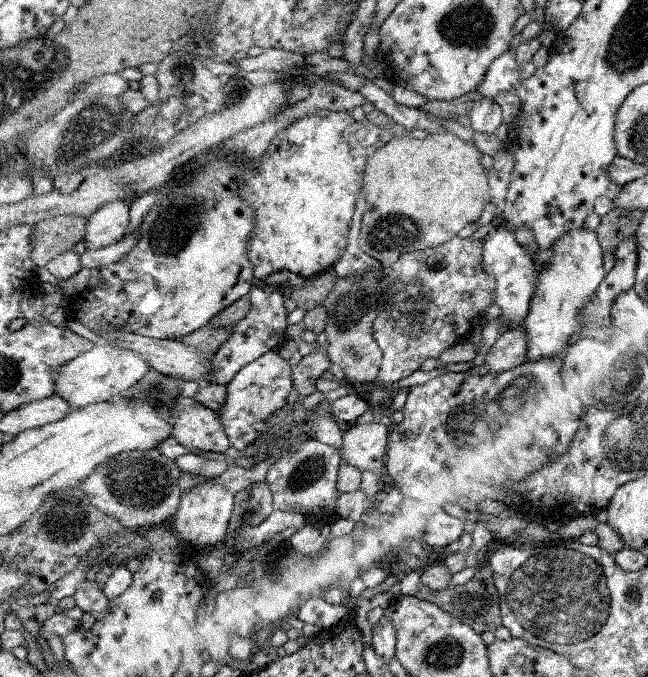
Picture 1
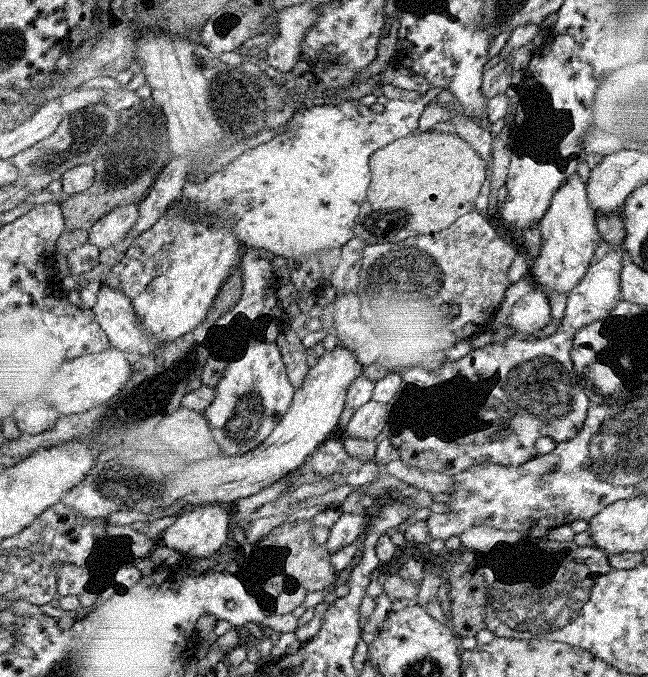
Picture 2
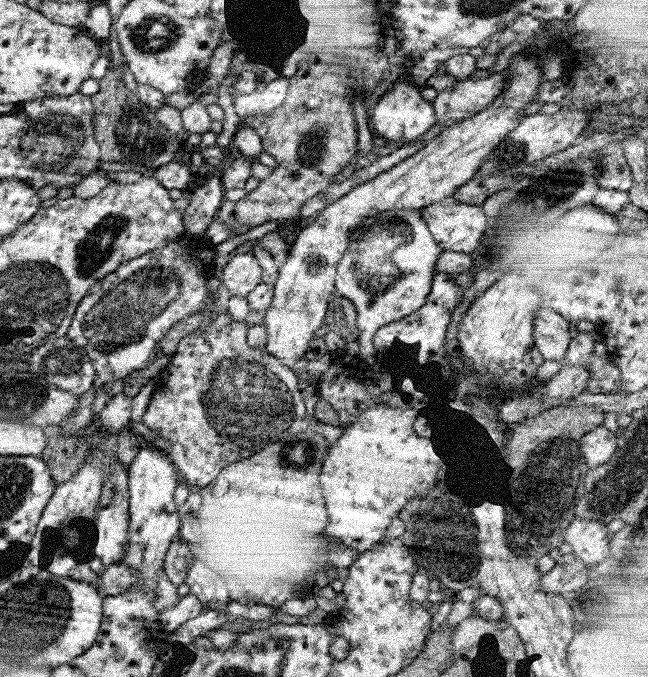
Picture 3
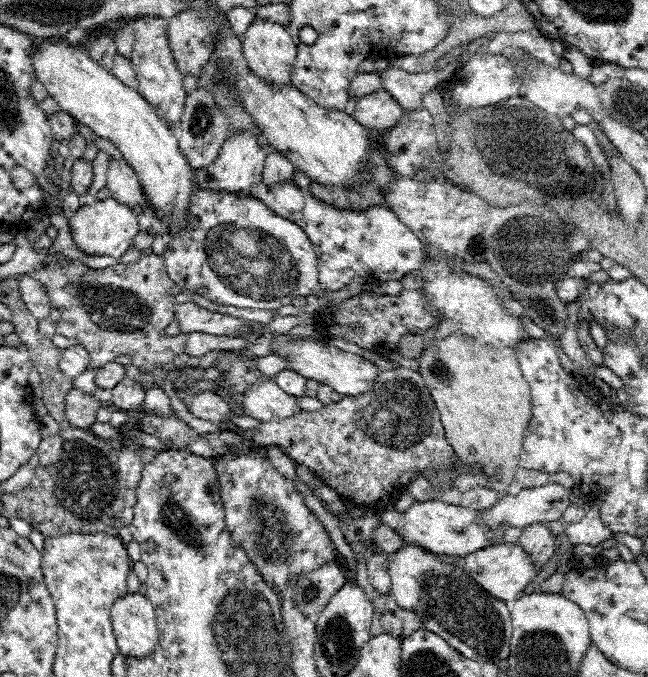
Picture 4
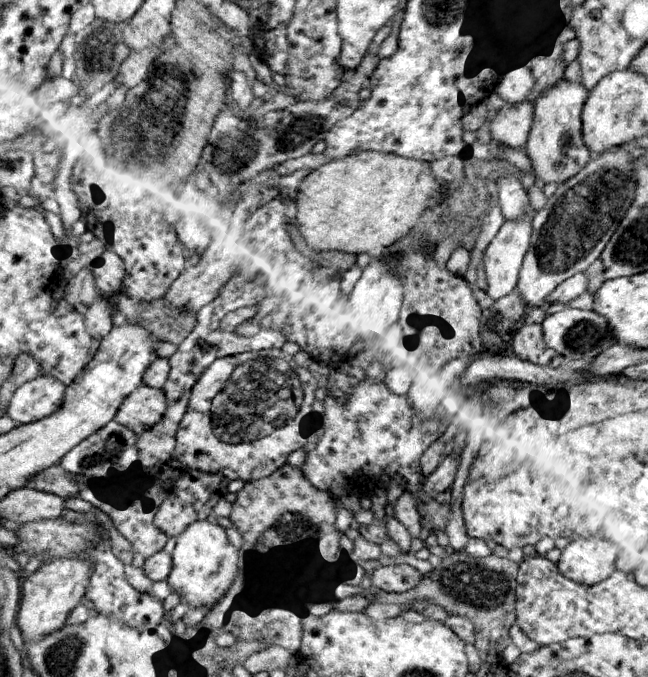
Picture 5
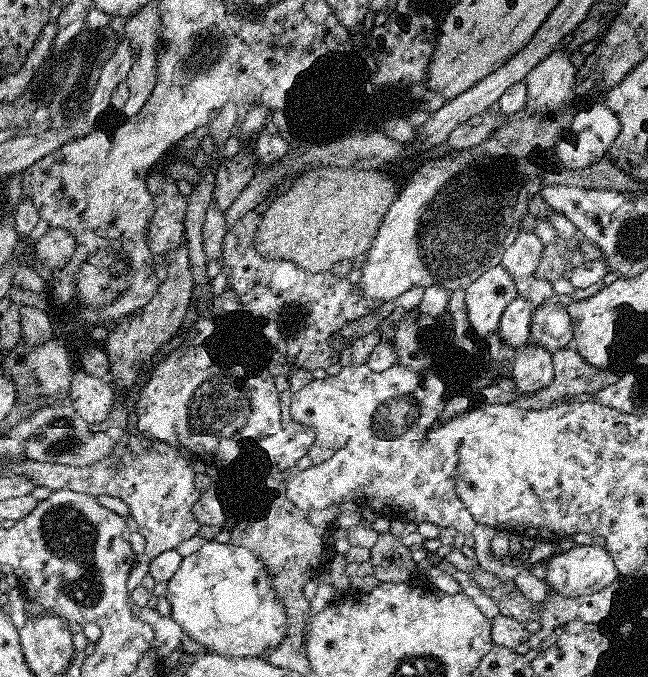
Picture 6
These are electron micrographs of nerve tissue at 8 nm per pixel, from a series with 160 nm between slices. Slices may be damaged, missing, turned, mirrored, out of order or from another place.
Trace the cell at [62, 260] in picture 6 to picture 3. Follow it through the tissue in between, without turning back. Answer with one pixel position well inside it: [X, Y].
[550, 335]

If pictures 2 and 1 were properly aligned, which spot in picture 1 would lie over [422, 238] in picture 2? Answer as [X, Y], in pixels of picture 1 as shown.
[423, 251]

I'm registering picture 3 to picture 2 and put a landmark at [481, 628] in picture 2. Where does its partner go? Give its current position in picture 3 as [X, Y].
[97, 95]

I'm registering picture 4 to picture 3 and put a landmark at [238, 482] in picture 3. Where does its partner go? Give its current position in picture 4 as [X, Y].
[466, 439]

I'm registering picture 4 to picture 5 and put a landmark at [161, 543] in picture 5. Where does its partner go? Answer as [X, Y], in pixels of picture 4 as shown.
[107, 183]

